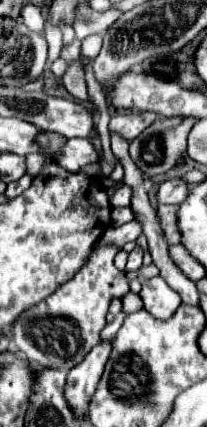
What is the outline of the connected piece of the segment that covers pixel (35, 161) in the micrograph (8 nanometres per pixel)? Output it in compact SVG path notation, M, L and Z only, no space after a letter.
M32 153L32 155L26 155L26 167L28 167L28 175L30 177L36 177L38 171L42 171L46 161L42 161L42 155L40 153Z

